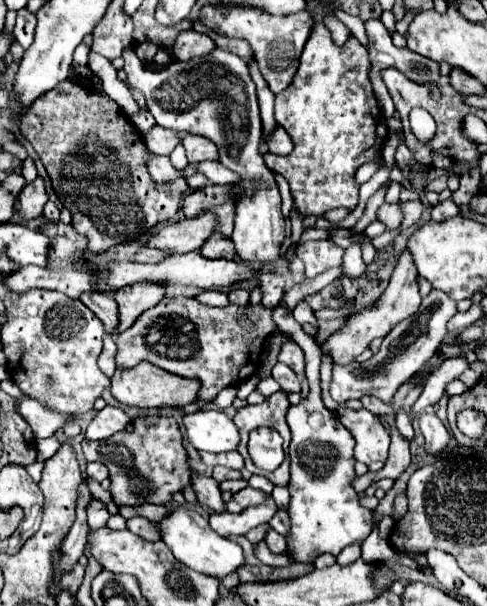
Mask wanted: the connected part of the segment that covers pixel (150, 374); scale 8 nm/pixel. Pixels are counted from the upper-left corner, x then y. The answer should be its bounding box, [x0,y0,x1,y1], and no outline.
[112,362,198,408]

